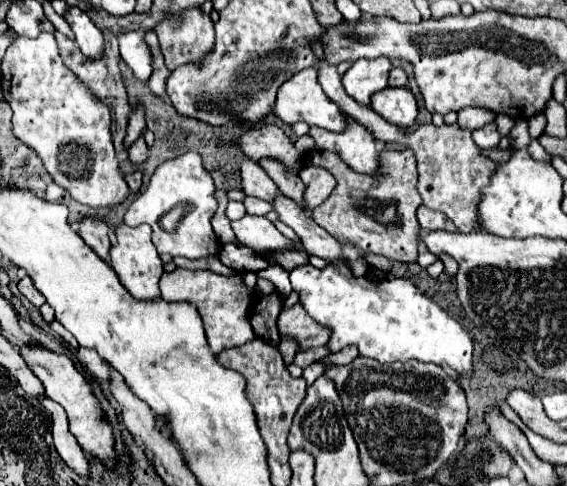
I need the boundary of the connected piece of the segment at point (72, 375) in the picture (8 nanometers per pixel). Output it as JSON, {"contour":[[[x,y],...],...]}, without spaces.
{"contour":[[[39,343],[23,345],[23,349],[19,353],[27,361],[27,365],[31,365],[31,371],[35,373],[35,377],[39,377],[39,381],[43,383],[47,397],[57,401],[59,405],[63,405],[63,409],[67,411],[69,429],[75,435],[75,439],[79,441],[79,445],[87,453],[93,453],[95,457],[99,457],[105,465],[111,465],[111,459],[115,457],[111,427],[107,421],[101,419],[101,407],[97,405],[97,399],[95,399],[87,379],[75,369],[73,361],[65,355],[57,355],[55,351],[43,347]]]}

